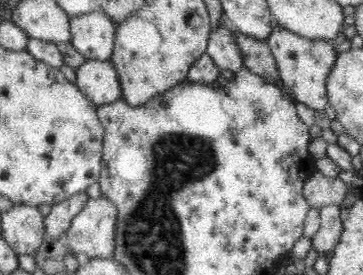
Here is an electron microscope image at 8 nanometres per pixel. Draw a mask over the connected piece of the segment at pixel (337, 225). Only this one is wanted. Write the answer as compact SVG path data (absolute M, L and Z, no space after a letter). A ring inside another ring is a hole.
M335 204L323 207L320 214L321 227L311 239L312 247L316 248L319 255L323 252L332 255L343 232L338 206Z

